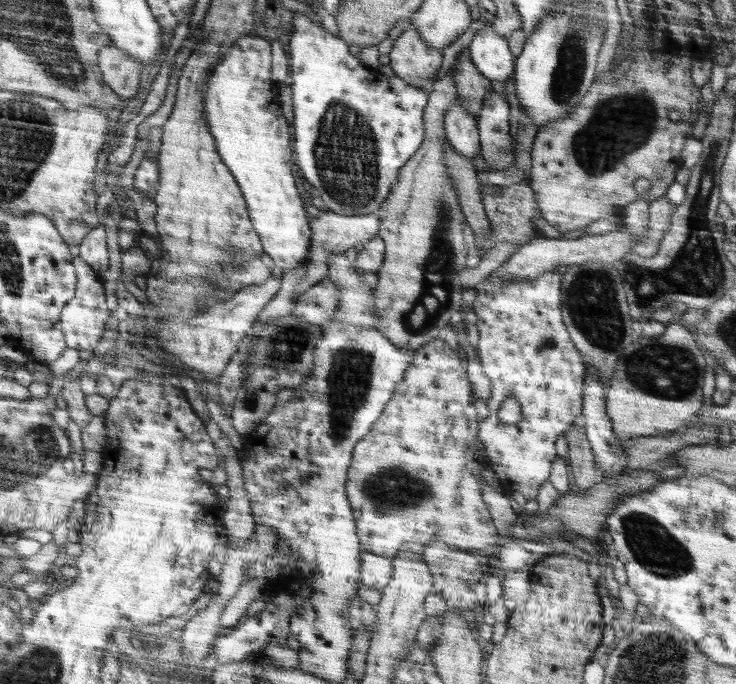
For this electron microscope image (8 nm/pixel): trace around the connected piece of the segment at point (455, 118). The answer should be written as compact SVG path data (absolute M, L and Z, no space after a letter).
M461 100L446 111L443 127L447 141L458 154L472 160L481 150L477 120Z

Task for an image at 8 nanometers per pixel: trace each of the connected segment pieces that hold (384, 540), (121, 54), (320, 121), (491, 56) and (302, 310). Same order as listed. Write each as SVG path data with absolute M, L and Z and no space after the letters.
M444 338L427 342L415 350L413 362L407 369L405 377L398 385L394 397L387 403L379 421L372 426L367 440L356 444L352 458L352 478L347 478L347 497L352 498L352 510L356 510L356 526L360 526L360 547L378 556L392 560L402 549L410 551L413 555L423 558L423 550L430 542L444 542L448 546L456 546L460 550L488 550L489 546L502 545L504 536L496 528L495 518L490 507L483 501L483 486L488 486L488 478L484 478L484 470L489 470L490 464L484 445L480 444L480 410L476 410L476 386L472 386L472 378L468 378L468 365L465 353L456 346L450 346Z
M105 47L99 52L99 69L107 85L116 94L131 99L138 94L143 64L128 52L116 47Z
M294 13L290 23L293 27L288 44L293 78L290 84L294 109L292 126L295 126L295 164L300 168L300 175L318 190L318 196L332 212L342 216L377 212L391 195L399 170L426 140L424 112L429 95L400 77L386 77L377 69L362 65L359 58L350 54L346 42L303 13Z
M489 23L478 30L468 46L472 64L491 81L504 82L515 72L515 57L512 56L507 39L500 36Z
M327 273L320 282L305 290L293 304L292 315L300 320L322 325L332 319L332 314L339 303L337 286Z

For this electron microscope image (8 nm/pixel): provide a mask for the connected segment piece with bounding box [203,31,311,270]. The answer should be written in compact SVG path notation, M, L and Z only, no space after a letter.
M256 31L245 34L235 43L236 46L228 50L228 54L223 56L208 77L206 94L203 96L206 100L207 123L218 144L220 158L235 175L247 201L254 229L264 243L264 255L283 270L295 269L305 263L310 253L311 228L308 228L308 220L290 170L290 128L280 110L280 92L278 88L272 88L274 84L270 78L270 44L260 38Z

